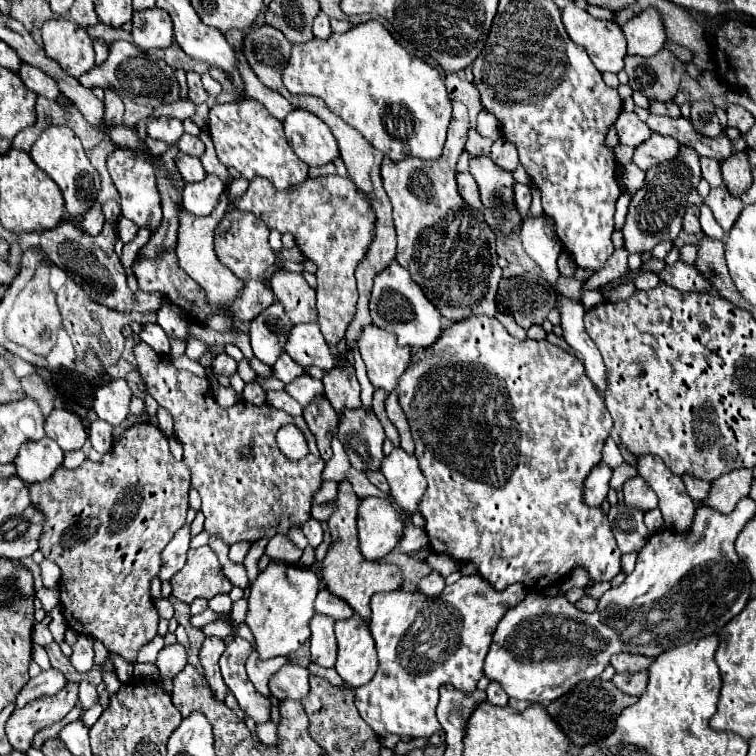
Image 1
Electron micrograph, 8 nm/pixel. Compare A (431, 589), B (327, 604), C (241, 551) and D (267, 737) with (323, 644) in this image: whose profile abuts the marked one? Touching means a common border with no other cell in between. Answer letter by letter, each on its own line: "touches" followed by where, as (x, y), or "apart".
A: apart
B: touches (326, 616)
C: apart
D: apart

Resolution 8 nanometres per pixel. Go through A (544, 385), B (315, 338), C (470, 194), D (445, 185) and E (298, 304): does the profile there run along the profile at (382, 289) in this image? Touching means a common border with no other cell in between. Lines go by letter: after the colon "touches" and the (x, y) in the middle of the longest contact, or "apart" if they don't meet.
A: touches (433, 343)
B: apart
C: apart
D: touches (421, 288)
E: apart

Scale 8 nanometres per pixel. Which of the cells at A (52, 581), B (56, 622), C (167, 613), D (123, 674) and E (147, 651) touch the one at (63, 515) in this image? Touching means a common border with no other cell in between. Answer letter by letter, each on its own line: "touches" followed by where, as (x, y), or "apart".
A: touches (58, 567)
B: touches (63, 615)
C: touches (156, 609)
D: touches (121, 656)
E: touches (144, 645)

